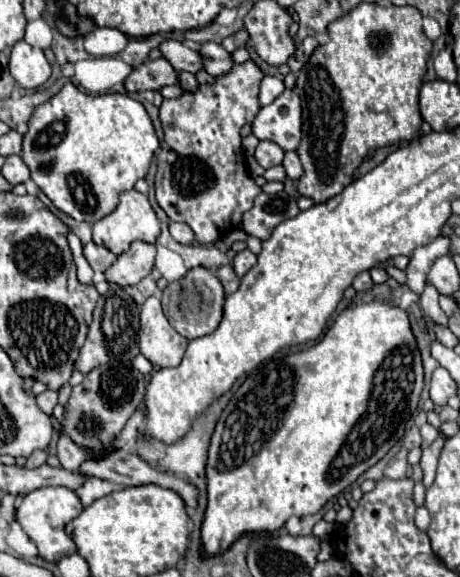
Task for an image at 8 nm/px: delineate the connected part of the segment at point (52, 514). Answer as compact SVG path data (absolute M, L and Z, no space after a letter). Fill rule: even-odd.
M42 487L42 489L36 489L36 491L28 493L26 497L22 497L22 503L16 511L16 519L20 521L26 535L36 543L42 559L60 561L62 557L76 553L76 545L74 545L72 537L64 531L64 527L76 515L80 515L80 511L82 511L82 503L72 489L68 489L68 487Z

